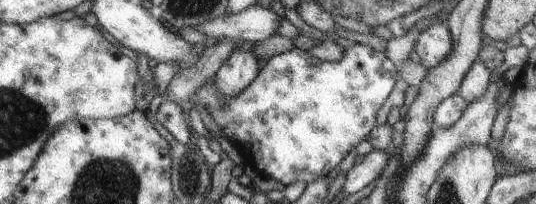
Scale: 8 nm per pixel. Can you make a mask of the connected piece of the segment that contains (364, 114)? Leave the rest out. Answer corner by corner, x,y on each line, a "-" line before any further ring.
355,44
344,50
344,56
335,62
324,62
312,56
307,50
301,50
299,48
292,47
287,51
278,53
271,56
261,67
258,69
257,75
251,80
251,83
247,84
246,88
240,91
239,95
234,95
230,100
225,101
219,91
216,90
213,77
211,80
207,80
198,90
195,90
187,100
193,101
197,107
203,107
205,111
211,116
211,119
215,121
218,127
221,128
221,134
231,143
235,144
237,151
243,156
247,165
249,165
257,175
273,179
277,183
286,186
293,181
305,181
305,183
311,183
318,179
318,177
327,176
329,171
339,164
341,159
347,155
352,148
359,148
363,139
365,140
371,128
375,126
376,113
385,98
391,97
394,93
394,83
399,79
396,72
397,65
391,63
390,59
384,56
382,51
378,49
374,50
370,46
365,44

